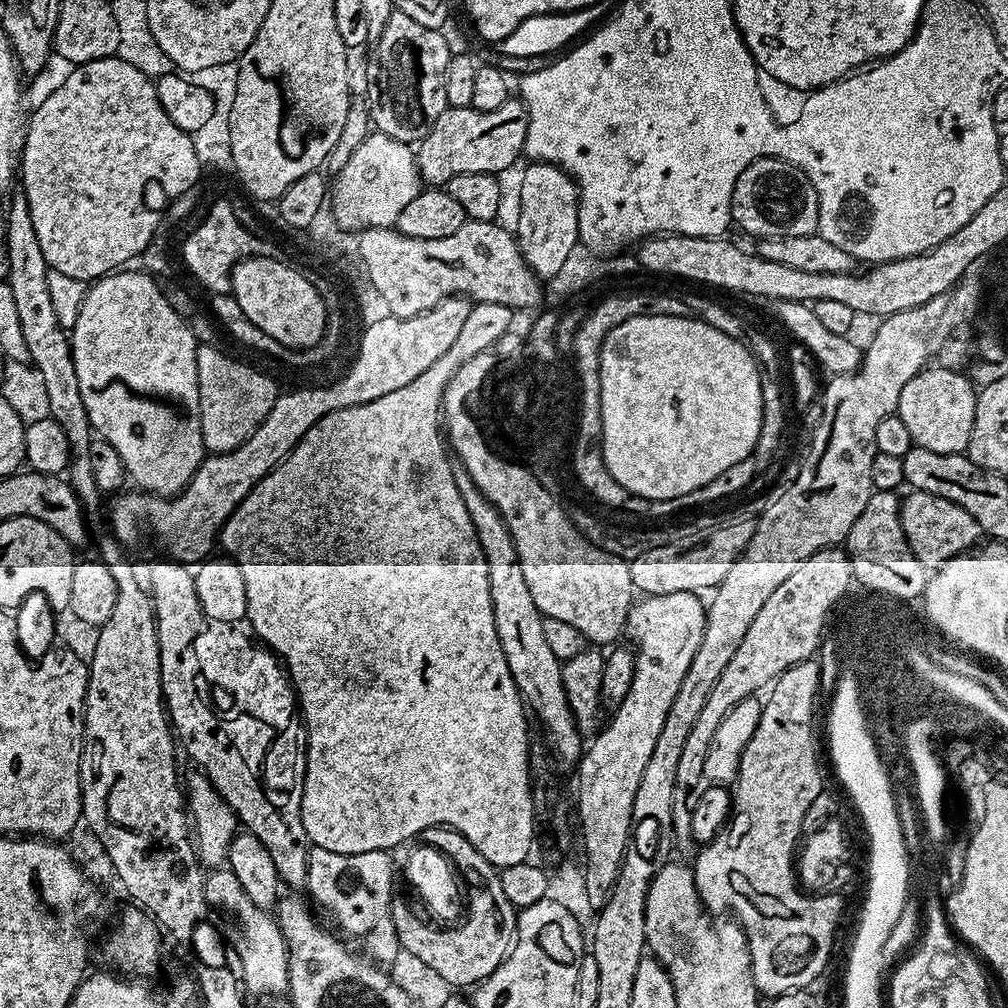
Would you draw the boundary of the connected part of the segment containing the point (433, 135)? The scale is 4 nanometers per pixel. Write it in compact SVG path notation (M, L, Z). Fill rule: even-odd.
M509 98L498 110L478 110L471 106L465 108L449 108L432 123L432 128L419 141L415 149L416 166L420 169L420 178L428 186L444 186L450 178L458 174L478 174L491 172L501 174L516 159L521 159L524 143L526 142L526 126L528 125L528 112L524 109L524 101L519 98Z

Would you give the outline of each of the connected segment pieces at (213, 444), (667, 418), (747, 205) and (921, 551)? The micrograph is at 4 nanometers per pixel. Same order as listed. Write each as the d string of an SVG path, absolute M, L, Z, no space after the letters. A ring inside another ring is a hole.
M200 346L196 349L196 361L198 362L198 390L200 391L200 425L202 426L202 438L204 439L204 447L209 453L229 452L238 446L242 446L242 442L246 442L246 438L250 438L250 434L254 434L254 430L262 422L262 418L266 418L266 414L270 414L270 406L274 406L278 395L278 387L268 376L263 376L256 368L251 368L248 364L239 364L236 360L231 360L224 352L219 352L216 348L204 348L208 346Z
M691 314L687 316L635 316L626 322L622 322L618 326L608 328L605 331L604 341L598 344L598 371L601 378L601 428L599 432L598 451L604 458L605 469L610 472L615 482L624 487L633 497L639 498L644 502L651 502L662 499L674 499L679 495L690 494L692 490L698 490L699 487L706 486L711 479L717 478L718 474L722 474L724 470L734 466L736 463L742 462L748 458L748 455L754 450L754 446L758 442L758 434L762 428L762 410L764 403L762 402L762 386L760 385L760 367L757 366L755 358L748 353L748 348L741 340L730 338L730 334L722 334L722 330L714 330L714 326L710 326L706 321L701 320Z
M755 160L742 174L732 191L732 218L735 227L745 228L755 238L766 236L811 236L820 227L818 194L806 177L786 160Z
M912 490L907 494L909 496L905 495L900 501L902 530L906 534L906 542L912 547L912 553L923 562L925 569L935 569L981 543L982 533L978 522L974 522L974 518L970 518L962 506L929 492Z

